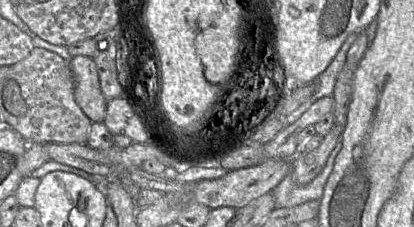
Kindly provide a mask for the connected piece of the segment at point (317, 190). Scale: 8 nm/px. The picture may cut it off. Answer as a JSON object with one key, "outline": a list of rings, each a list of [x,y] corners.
{"outline":[[[340,139],[328,157],[321,173],[308,185],[298,186],[291,172],[276,186],[271,193],[274,196],[276,208],[293,207],[312,200],[321,200],[326,182],[333,171],[335,159],[342,149]]]}

